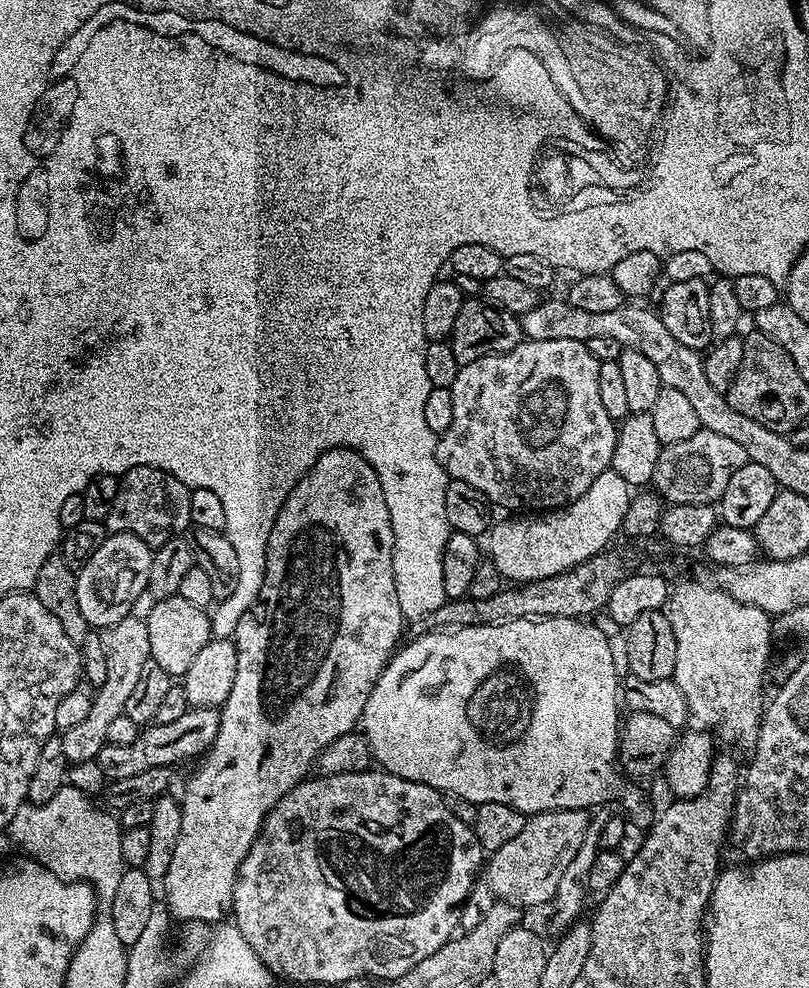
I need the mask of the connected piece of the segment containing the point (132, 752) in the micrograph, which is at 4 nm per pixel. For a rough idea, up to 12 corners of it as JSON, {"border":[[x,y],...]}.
{"border":[[189,707],[147,725],[129,745],[105,744],[108,782],[176,766],[214,742],[217,709]]}

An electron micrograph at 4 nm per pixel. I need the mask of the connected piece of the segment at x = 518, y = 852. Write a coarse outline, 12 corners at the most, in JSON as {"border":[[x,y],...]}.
{"border":[[582,808],[529,815],[487,857],[486,884],[547,905],[586,838]]}

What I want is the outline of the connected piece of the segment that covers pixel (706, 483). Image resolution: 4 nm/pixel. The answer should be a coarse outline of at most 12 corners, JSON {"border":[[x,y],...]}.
{"border":[[723,434],[661,447],[651,487],[669,505],[711,504],[746,450]]}

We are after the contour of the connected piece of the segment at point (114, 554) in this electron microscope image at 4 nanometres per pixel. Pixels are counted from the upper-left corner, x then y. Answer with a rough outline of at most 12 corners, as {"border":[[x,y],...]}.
{"border":[[113,532],[76,572],[93,629],[148,591],[153,549]]}

